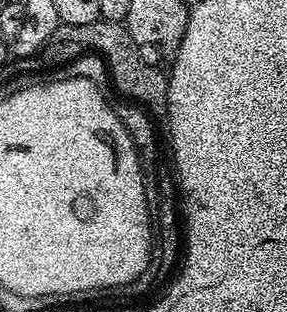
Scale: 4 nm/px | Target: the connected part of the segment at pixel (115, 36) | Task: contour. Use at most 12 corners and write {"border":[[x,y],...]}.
{"border":[[60,24],[59,42],[98,54],[110,85],[152,115],[167,79],[146,62],[126,25]]}

